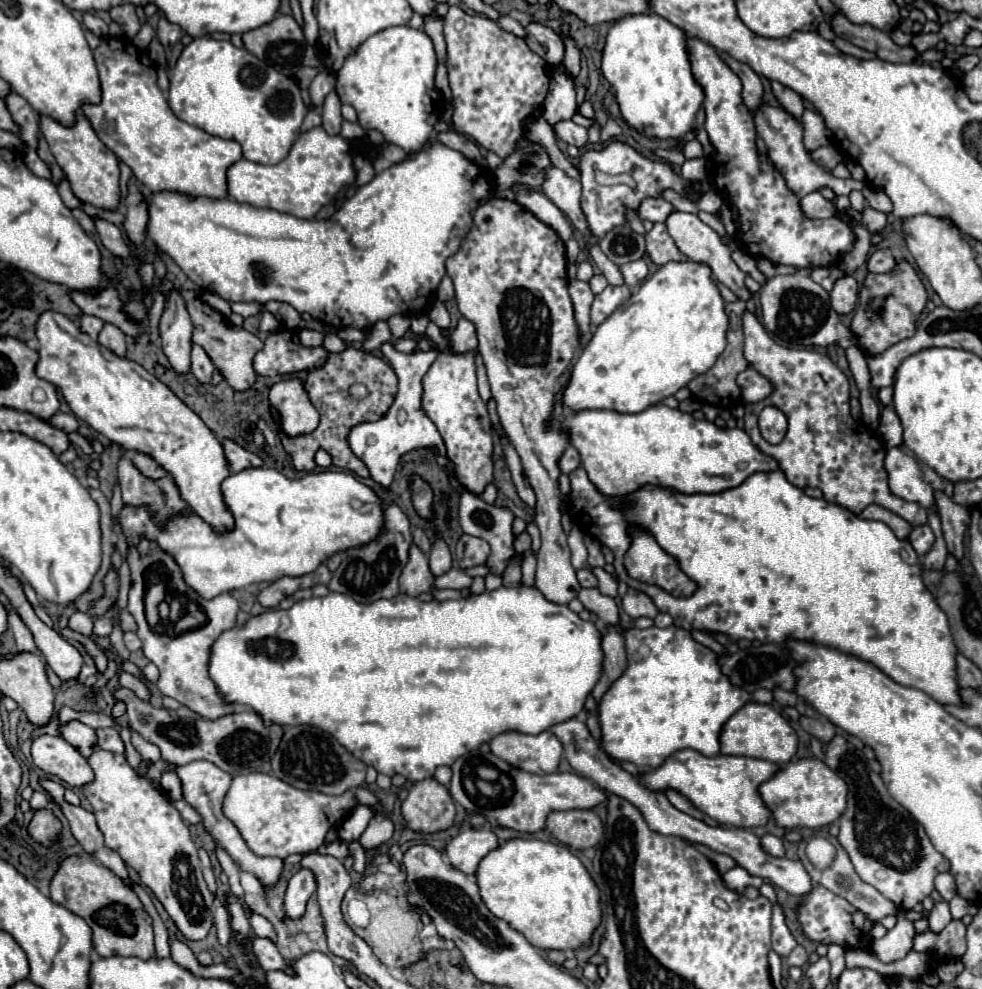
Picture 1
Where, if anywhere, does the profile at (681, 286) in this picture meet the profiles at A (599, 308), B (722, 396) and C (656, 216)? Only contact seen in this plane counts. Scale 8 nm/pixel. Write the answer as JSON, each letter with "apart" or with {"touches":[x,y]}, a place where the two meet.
{"A":{"touches":[614,311]},"B":{"touches":[724,347]},"C":"apart"}

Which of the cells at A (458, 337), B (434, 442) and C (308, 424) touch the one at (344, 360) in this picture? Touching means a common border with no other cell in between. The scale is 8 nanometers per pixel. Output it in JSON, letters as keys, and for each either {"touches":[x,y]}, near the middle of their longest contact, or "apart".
{"A":"apart","B":{"touches":[372,421]},"C":{"touches":[314,408]}}

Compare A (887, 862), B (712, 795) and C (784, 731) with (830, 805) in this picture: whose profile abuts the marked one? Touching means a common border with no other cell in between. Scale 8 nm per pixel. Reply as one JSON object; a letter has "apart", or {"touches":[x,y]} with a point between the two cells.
{"A":{"touches":[844,782]},"B":{"touches":[760,793]},"C":{"touches":[787,762]}}

